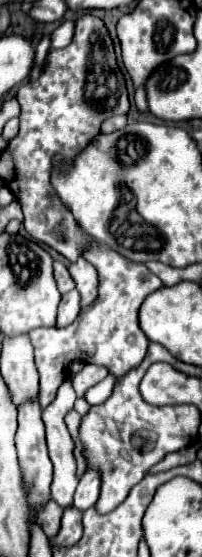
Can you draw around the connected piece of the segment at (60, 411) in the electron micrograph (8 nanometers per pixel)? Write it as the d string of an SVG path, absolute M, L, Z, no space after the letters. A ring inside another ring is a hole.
M69 373L65 382L59 386L55 400L43 410L43 424L45 424L45 434L47 434L47 448L49 448L49 458L53 462L53 484L51 484L51 498L59 504L59 506L69 506L73 504L73 494L77 488L77 476L75 476L75 458L73 458L73 440L69 436L69 430L65 426L65 416L69 410L73 410L73 402L77 395L73 389L74 374Z

